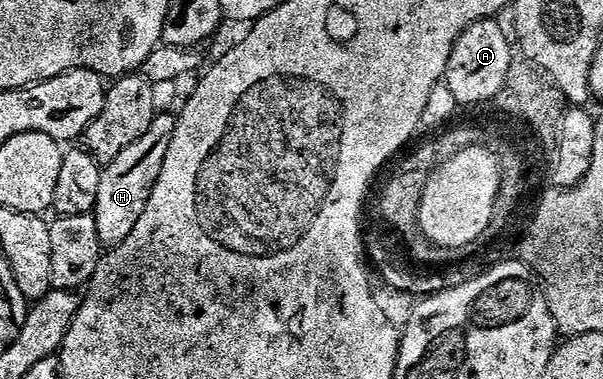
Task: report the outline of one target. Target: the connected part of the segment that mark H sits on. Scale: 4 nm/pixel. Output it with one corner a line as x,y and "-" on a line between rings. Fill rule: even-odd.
159,113
147,134
134,145
128,146
114,162
103,169
98,202
92,214
98,225
99,242
103,249
111,250
124,244
145,213
170,150
176,121
175,115

